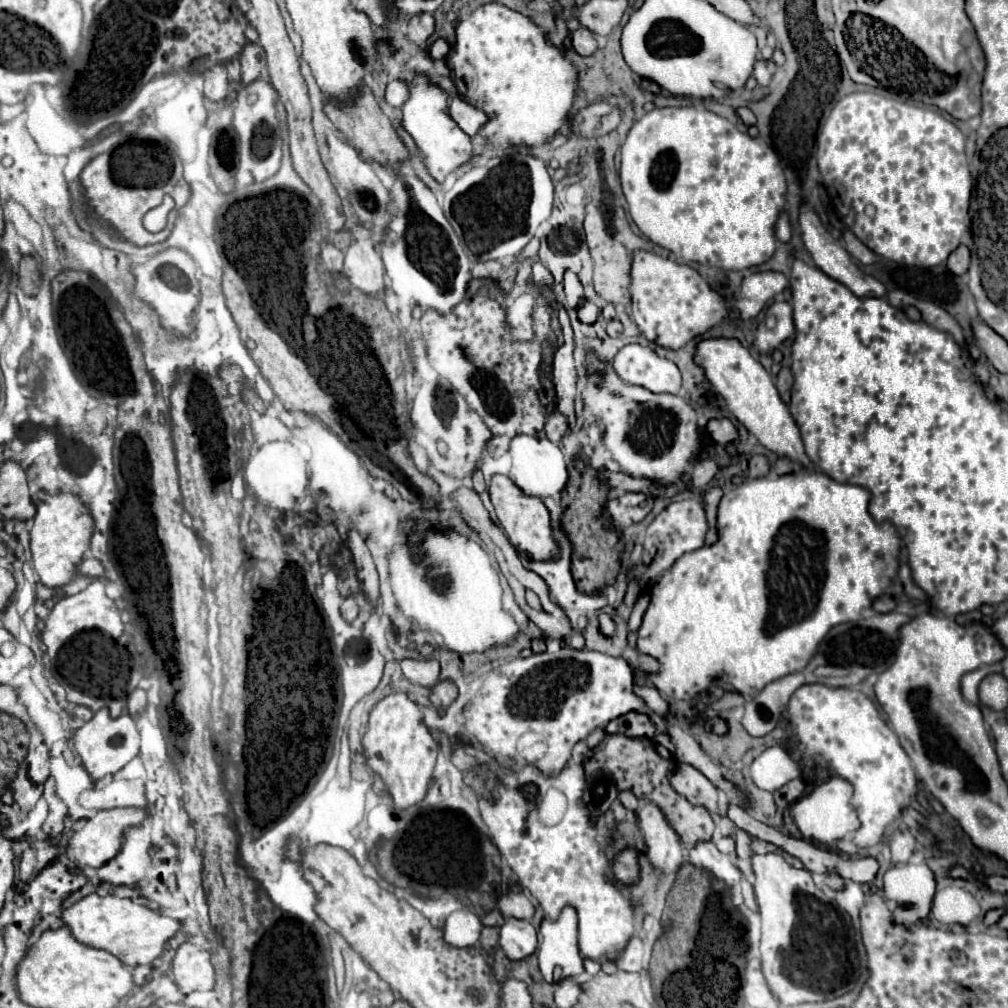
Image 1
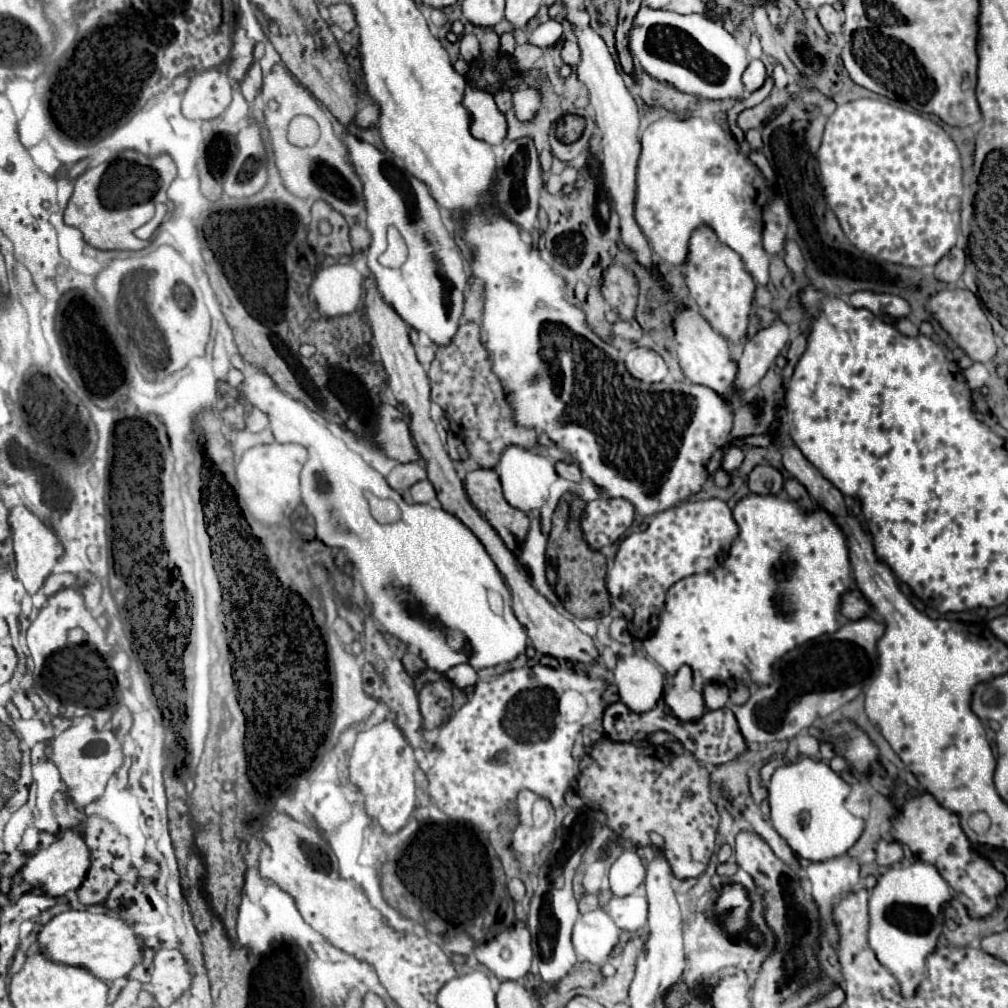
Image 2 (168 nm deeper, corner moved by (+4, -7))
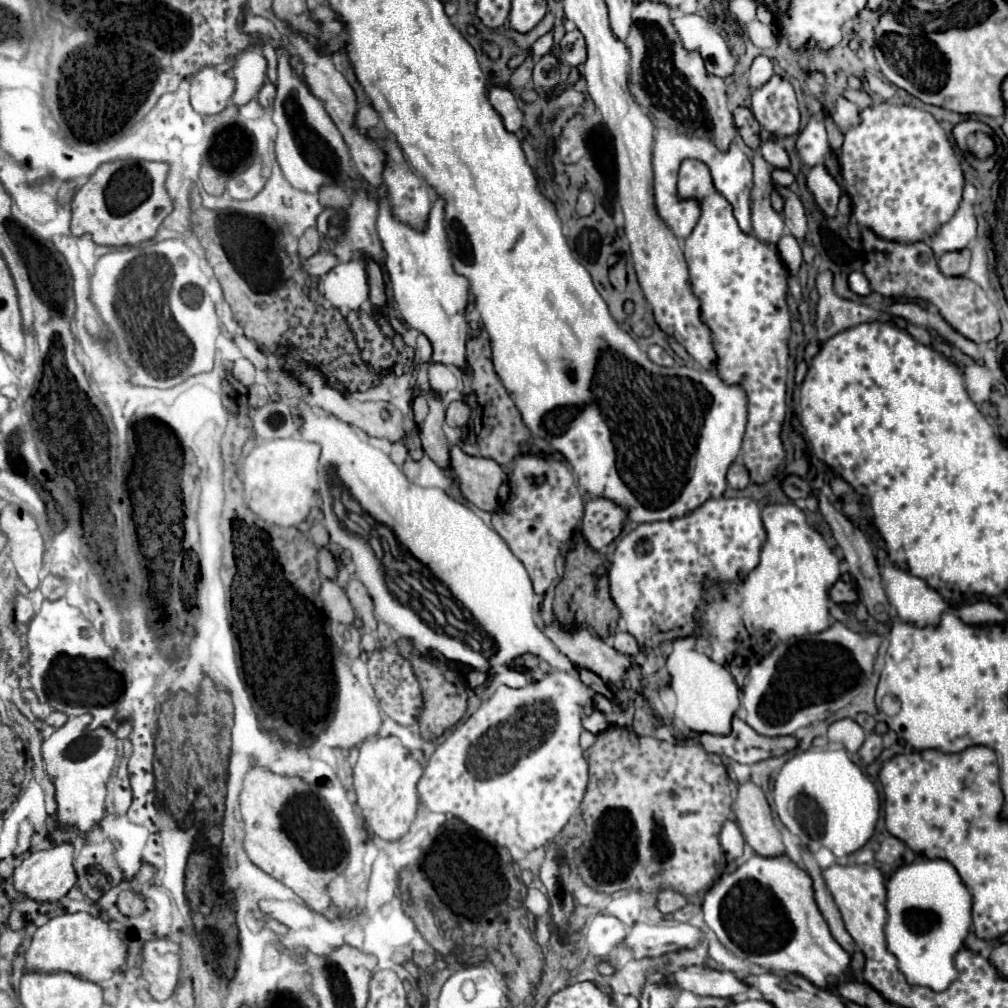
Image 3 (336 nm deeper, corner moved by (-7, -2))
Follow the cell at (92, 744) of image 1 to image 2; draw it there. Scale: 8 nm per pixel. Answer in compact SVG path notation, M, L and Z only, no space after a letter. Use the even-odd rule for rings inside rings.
M89 715L75 719L73 723L75 725L71 725L67 731L53 739L49 759L57 765L63 781L69 787L69 801L77 809L83 809L87 803L103 795L107 781L123 765L123 743L113 733L113 729L97 731L95 721Z

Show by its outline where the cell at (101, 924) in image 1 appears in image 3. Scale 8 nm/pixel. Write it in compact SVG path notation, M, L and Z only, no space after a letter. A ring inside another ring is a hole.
M66 912L66 914L60 914L52 920L48 920L44 926L36 928L30 948L26 950L24 958L26 958L26 966L24 966L26 972L54 972L56 970L56 972L68 972L68 974L80 976L90 982L102 982L102 980L112 978L112 972L118 972L124 966L126 946L124 946L124 940L118 936L118 932L110 930L108 922L104 922L100 918L92 918L86 912L76 912L76 914Z

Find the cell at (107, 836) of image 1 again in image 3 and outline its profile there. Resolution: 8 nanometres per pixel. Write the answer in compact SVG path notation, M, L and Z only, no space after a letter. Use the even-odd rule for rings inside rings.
M60 844L60 846L54 846L50 850L28 854L22 860L22 864L14 870L14 890L24 894L26 898L32 898L32 900L40 902L40 904L58 902L76 884L76 872L74 872L74 866L72 866L72 854L74 854L74 850L68 844Z

